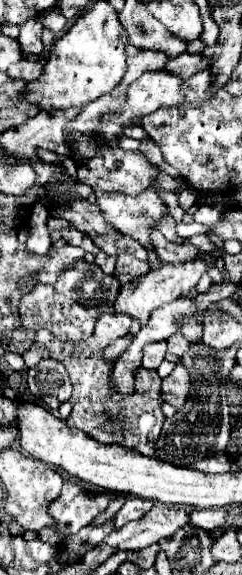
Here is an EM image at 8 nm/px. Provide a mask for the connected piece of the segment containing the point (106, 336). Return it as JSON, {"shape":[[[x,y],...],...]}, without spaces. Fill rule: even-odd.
{"shape":[[[106,314],[106,316],[98,318],[96,330],[90,336],[90,340],[80,340],[80,342],[60,342],[56,338],[50,338],[50,332],[40,330],[40,332],[36,332],[34,344],[28,348],[28,352],[22,354],[22,358],[28,368],[34,368],[40,360],[46,360],[46,358],[58,360],[66,366],[70,382],[74,386],[72,402],[70,402],[72,414],[68,416],[66,424],[84,430],[86,434],[90,434],[92,438],[98,438],[100,442],[122,444],[128,448],[136,448],[146,456],[156,456],[156,440],[158,440],[162,424],[164,424],[164,414],[160,410],[160,382],[162,380],[156,374],[156,370],[146,370],[146,368],[138,370],[136,396],[132,400],[128,400],[124,404],[114,404],[108,400],[108,386],[110,386],[108,376],[112,370],[112,364],[104,362],[100,352],[114,338],[128,334],[130,324],[132,324],[130,316]],[[118,408],[124,412],[116,412]]]}

